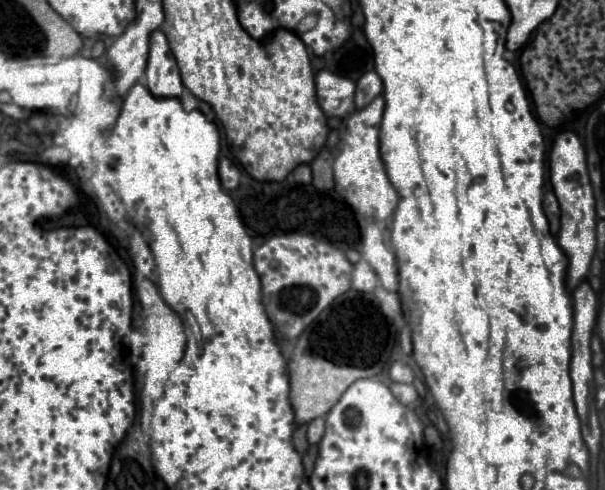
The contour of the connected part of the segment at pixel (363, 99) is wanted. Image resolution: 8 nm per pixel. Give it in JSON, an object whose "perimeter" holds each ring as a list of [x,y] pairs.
{"perimeter":[[[375,71],[365,73],[357,81],[357,91],[355,91],[355,105],[357,105],[357,109],[367,107],[381,93],[383,93],[383,81],[381,81],[381,77]]]}

